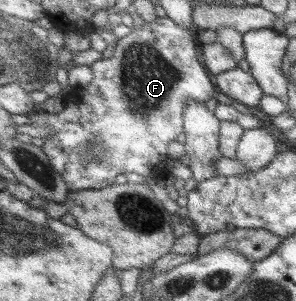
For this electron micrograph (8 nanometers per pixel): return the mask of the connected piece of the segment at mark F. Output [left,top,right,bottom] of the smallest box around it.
[28,17,217,191]

